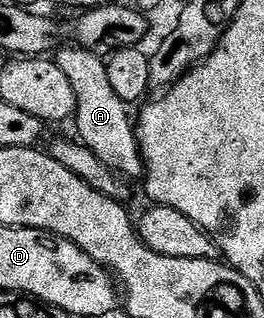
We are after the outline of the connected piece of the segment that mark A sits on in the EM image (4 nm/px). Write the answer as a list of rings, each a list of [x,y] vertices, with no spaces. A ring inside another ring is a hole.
[[[74,43],[60,48],[54,54],[53,60],[61,67],[61,71],[65,71],[65,76],[73,85],[75,96],[73,124],[79,132],[78,140],[85,147],[89,147],[89,151],[93,151],[93,155],[97,155],[97,159],[101,159],[105,167],[109,167],[120,177],[142,178],[145,170],[143,156],[139,154],[137,129],[133,124],[132,114],[131,117],[127,114],[130,113],[129,106],[121,99],[117,99],[117,94],[113,92],[113,86],[109,83],[106,60],[99,53],[91,53]]]

